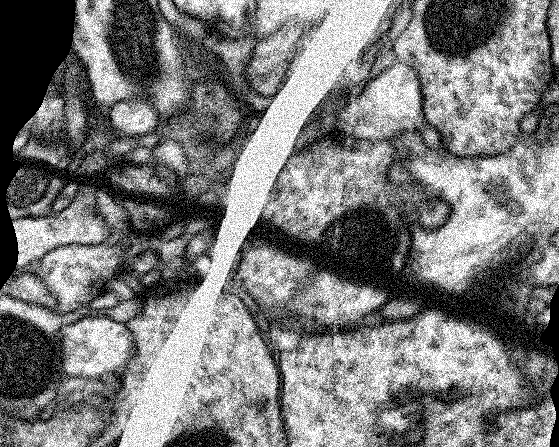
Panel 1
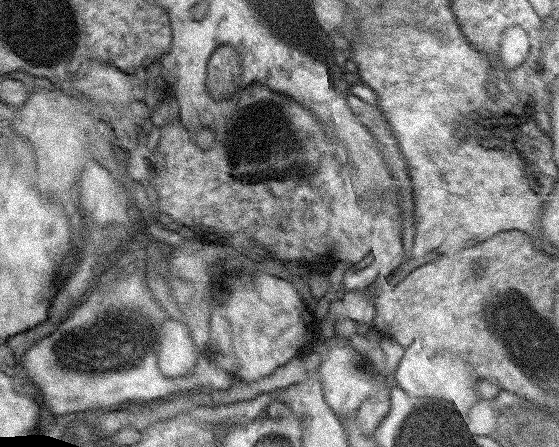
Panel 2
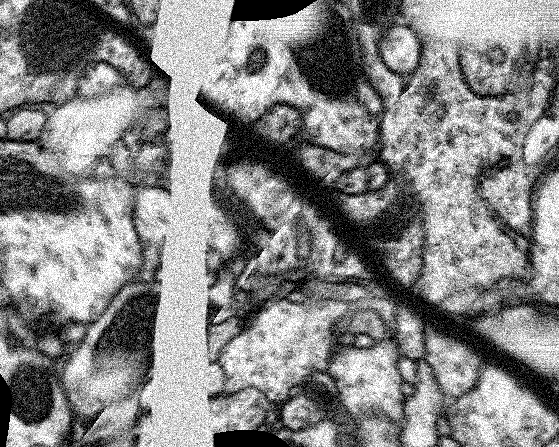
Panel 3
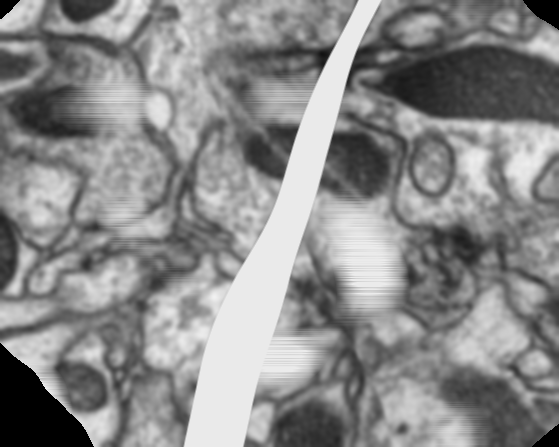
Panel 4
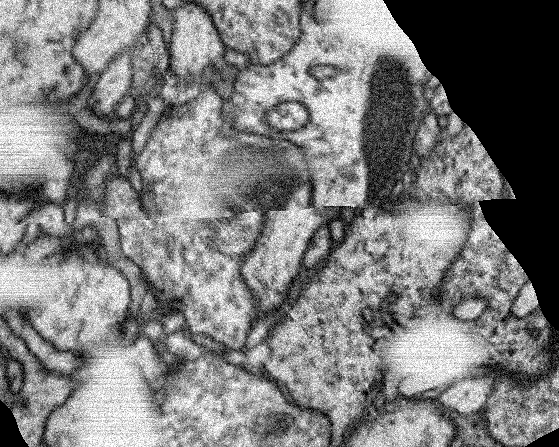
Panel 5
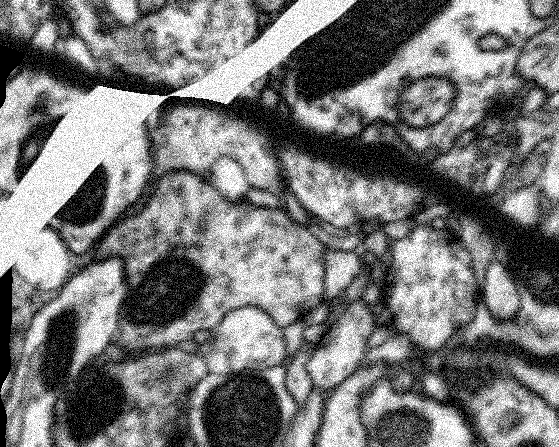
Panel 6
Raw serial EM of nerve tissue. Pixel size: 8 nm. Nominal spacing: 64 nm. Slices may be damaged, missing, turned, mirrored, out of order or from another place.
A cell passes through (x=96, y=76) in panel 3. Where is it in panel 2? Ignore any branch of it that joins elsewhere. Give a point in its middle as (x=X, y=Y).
(x=100, y=81)

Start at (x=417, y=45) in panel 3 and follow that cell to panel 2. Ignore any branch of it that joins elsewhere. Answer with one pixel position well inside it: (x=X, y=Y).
(x=329, y=13)

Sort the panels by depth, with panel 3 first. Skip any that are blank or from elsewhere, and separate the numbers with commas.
3, 4, 6, 2, 5, 1

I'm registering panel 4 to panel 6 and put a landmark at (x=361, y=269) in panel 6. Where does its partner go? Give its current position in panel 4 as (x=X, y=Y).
(x=163, y=244)

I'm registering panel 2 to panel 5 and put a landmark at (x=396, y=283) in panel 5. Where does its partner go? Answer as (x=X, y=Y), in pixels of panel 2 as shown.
(x=445, y=82)

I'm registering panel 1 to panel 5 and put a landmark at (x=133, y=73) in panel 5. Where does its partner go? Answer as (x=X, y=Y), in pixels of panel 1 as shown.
(x=292, y=60)

